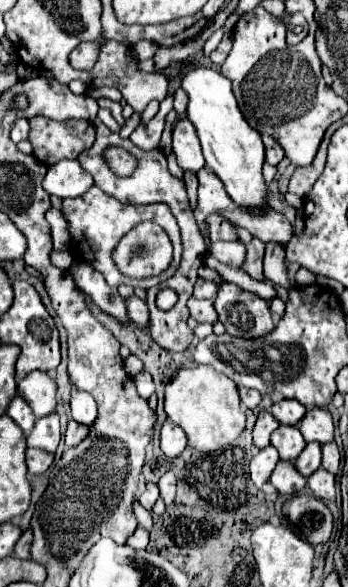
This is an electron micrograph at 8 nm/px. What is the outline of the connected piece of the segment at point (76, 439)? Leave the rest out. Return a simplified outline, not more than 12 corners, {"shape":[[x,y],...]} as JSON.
{"shape":[[70,419],[66,427],[66,447],[78,445],[88,429]]}

